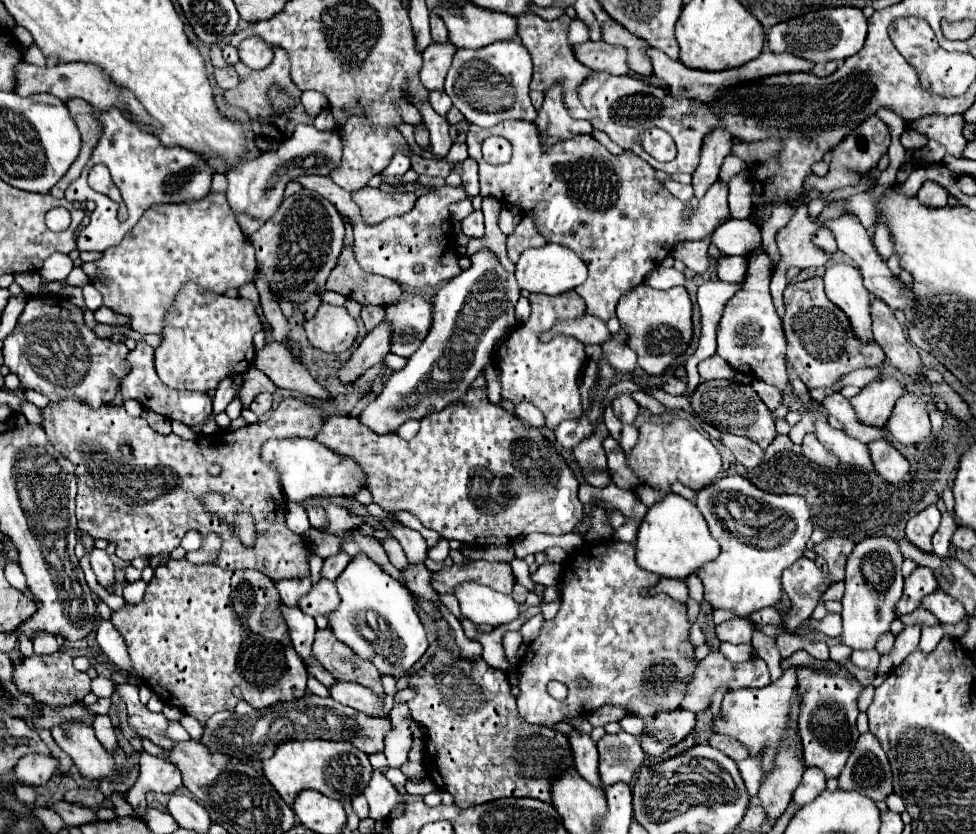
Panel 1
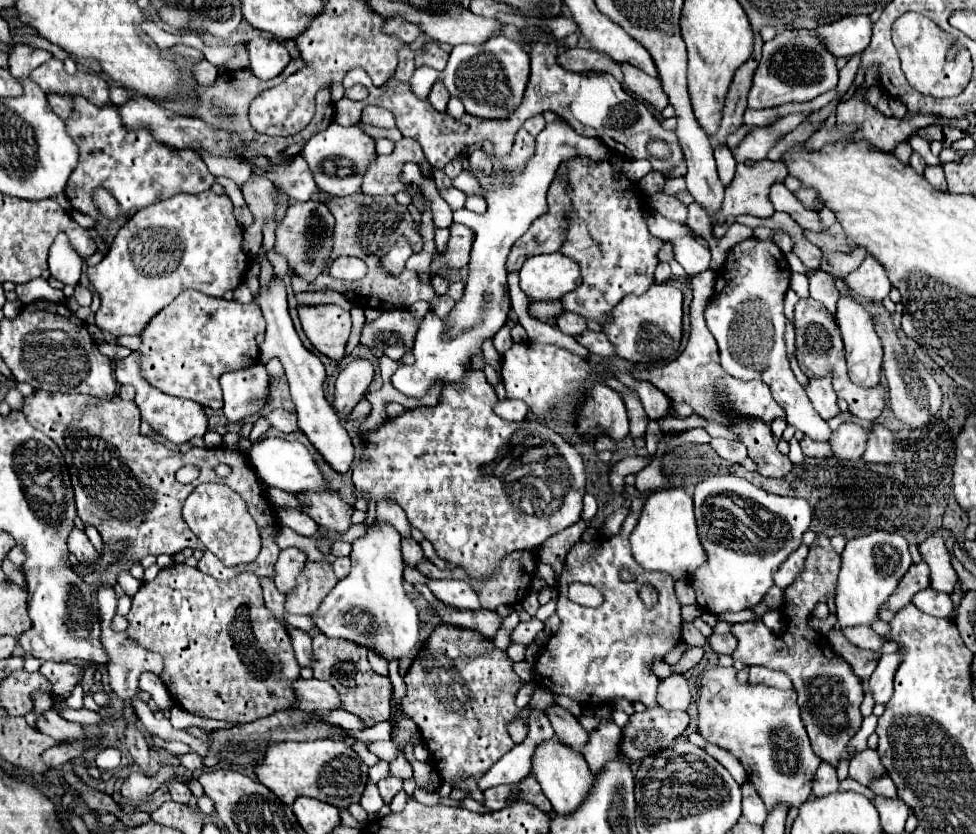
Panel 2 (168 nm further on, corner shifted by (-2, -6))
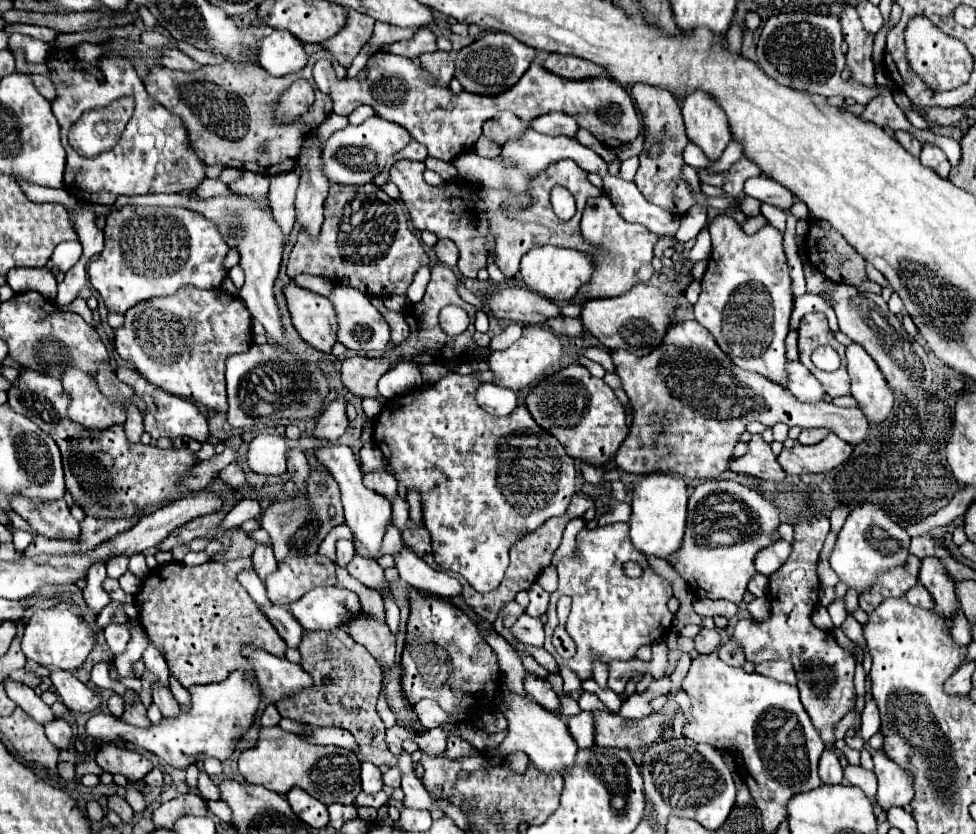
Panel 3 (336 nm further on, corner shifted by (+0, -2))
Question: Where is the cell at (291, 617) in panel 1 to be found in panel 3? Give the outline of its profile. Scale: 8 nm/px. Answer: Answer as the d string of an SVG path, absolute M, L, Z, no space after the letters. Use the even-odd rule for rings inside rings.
M257 544L257 550L253 552L251 556L253 560L253 566L255 566L255 572L257 576L261 578L261 582L267 580L269 574L273 574L277 570L277 560L273 556L273 550L269 546L263 546L263 544Z

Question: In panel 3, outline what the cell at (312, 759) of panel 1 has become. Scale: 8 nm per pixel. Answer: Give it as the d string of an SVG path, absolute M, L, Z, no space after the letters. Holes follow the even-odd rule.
M279 726L261 728L257 746L239 756L239 772L249 784L261 784L281 796L285 796L293 786L303 788L323 804L353 804L355 796L361 792L361 762L353 750L319 746L299 734L285 732Z

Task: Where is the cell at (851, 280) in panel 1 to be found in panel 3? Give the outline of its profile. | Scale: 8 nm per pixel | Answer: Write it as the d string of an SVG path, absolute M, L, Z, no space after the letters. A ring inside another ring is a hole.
M851 342L845 350L847 372L851 376L851 396L859 402L861 410L871 422L883 422L893 406L893 392L885 382L875 360L859 346Z

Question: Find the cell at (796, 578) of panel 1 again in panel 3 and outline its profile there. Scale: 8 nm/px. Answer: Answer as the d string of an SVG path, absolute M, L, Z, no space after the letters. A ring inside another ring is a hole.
M781 540L781 542L775 542L775 546L767 546L765 550L761 550L761 554L757 554L755 558L755 566L757 566L757 572L763 574L763 576L771 576L773 572L777 572L785 562L787 558L791 556L791 544Z

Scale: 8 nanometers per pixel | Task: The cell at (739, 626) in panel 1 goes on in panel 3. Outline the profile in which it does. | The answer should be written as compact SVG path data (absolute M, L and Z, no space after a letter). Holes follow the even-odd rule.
M701 630L695 636L695 650L699 654L711 654L717 652L721 646L721 634L717 630Z

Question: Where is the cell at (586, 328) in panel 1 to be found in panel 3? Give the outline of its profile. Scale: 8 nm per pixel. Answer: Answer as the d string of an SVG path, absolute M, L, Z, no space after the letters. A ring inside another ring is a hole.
M495 288L487 298L493 314L511 322L545 324L549 318L561 316L557 304L525 288Z

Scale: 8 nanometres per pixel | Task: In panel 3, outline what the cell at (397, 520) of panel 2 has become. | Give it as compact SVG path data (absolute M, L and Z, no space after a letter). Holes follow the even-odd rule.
M377 470L377 472L365 474L363 476L363 484L369 490L385 496L389 502L393 502L397 498L397 480L389 472L385 472L385 470Z

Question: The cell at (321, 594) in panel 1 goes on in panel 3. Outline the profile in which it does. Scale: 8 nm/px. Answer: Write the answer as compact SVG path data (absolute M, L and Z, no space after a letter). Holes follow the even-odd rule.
M321 554L285 558L265 582L267 596L277 606L289 606L317 586L335 584L335 564Z

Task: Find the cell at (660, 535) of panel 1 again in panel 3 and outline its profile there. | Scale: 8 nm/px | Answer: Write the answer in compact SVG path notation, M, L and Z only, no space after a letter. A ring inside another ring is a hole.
M651 474L643 476L635 488L633 488L633 512L629 518L629 538L635 550L639 550L645 556L657 556L657 558L669 558L673 556L685 536L685 524L687 524L687 484L681 476L671 474Z

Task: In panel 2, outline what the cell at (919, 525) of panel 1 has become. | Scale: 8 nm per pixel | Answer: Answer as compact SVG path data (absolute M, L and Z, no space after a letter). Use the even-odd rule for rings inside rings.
M937 532L929 540L925 540L919 546L919 552L931 570L931 574L929 574L931 588L951 594L955 588L955 582L957 582L957 574L951 566L951 556L949 556L949 550L945 548L943 536Z

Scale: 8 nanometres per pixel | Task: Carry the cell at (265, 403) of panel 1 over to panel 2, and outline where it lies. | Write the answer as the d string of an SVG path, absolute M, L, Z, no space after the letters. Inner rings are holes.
M275 410L267 416L267 420L273 424L273 428L277 428L279 432L283 434L291 434L291 432L297 432L297 418L295 414L291 412L285 412L285 410Z

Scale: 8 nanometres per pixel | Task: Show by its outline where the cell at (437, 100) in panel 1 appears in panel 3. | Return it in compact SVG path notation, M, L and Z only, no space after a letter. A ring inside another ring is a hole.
M433 52L433 54L423 54L419 58L421 66L435 78L435 82L443 88L449 86L453 78L453 56L449 52Z

